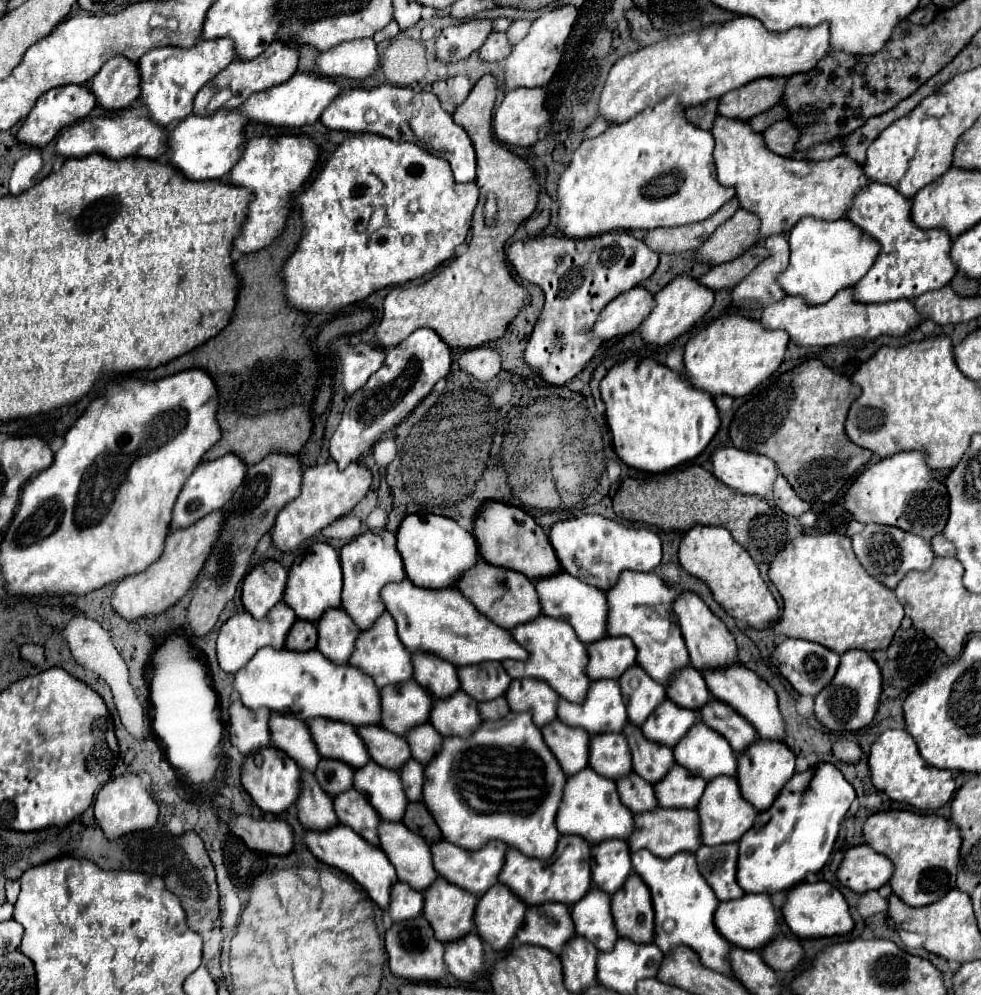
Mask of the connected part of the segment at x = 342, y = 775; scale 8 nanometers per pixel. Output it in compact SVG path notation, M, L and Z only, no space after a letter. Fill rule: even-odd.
M319 762L315 770L315 778L321 784L321 788L329 796L339 796L353 788L353 770L347 770L347 766L339 766L339 762Z

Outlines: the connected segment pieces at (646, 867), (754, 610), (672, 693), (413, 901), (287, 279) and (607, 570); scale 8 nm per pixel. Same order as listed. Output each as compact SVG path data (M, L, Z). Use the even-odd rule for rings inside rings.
M637 850L631 852L631 864L651 892L655 910L655 944L663 950L663 954L677 946L687 946L699 954L703 966L733 978L731 960L727 956L731 952L731 942L719 934L713 922L719 900L715 898L705 878L699 874L695 854L679 854L679 858L663 862L663 858L655 858L649 850Z
M693 526L679 546L679 562L685 572L703 580L713 598L737 620L745 620L755 630L767 630L779 620L779 606L763 582L755 560L749 552L739 546L725 528L715 526Z
M687 666L687 670L675 678L675 686L667 688L667 698L681 708L701 712L701 708L711 700L711 692L705 684L703 674L699 674L699 670L693 666Z
M397 882L391 890L391 906L389 916L393 922L413 920L423 912L423 894L415 894L409 886L403 886L403 882Z
M363 132L347 136L325 160L317 178L297 194L295 200L301 208L303 234L295 252L285 260L281 270L287 294L285 298L295 310L331 314L367 298L375 290L399 286L407 280L425 276L441 262L449 260L455 248L467 238L471 216L479 200L479 188L475 182L455 184L449 162L429 154L413 142L399 142ZM377 208L385 208L389 222L373 234L367 234L367 222Z
M585 514L553 524L549 540L567 574L603 592L609 592L617 584L623 570L651 572L661 562L661 540L655 532L647 528L627 528L599 514Z

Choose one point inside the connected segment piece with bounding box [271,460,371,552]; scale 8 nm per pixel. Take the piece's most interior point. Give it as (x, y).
(326, 494)

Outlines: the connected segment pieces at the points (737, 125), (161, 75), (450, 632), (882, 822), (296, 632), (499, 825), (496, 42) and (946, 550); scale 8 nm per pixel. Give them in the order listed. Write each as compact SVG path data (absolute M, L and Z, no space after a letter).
M717 116L711 132L715 138L713 156L717 166L717 180L723 186L735 186L735 198L739 200L741 208L761 220L757 242L763 242L773 234L787 234L795 222L805 216L823 220L843 218L847 202L855 196L857 190L867 186L861 164L843 156L821 162L805 162L771 154L771 150L763 146L761 134L753 132L741 120Z
M229 38L203 40L187 50L163 50L155 48L143 54L137 62L141 76L141 106L149 110L149 120L167 128L175 120L183 120L193 110L193 98L201 86L205 86L215 74L219 74L227 64L235 60L233 42Z
M411 580L383 588L383 604L397 622L399 640L411 652L435 654L453 666L473 666L481 662L527 660L527 650L519 646L513 634L491 622L455 588L455 590L419 590Z
M885 810L873 814L863 828L863 838L879 854L891 858L895 872L891 878L893 894L897 894L909 906L927 906L937 902L955 888L961 834L949 818L923 816L907 810Z
M297 620L291 628L291 634L287 636L285 648L291 648L295 652L307 652L317 646L317 626L311 622Z
M511 712L499 722L483 722L483 730L475 738L445 738L443 754L425 766L427 782L423 786L423 802L439 824L443 838L465 850L481 850L491 840L501 840L523 854L549 860L555 854L559 832L555 828L557 810L563 798L567 776L563 774L557 758L543 742L541 730L533 724L531 712Z
M491 32L485 44L479 48L481 62L499 62L511 52L511 44L507 42L505 32Z
M943 534L935 536L935 538L931 540L931 546L933 546L933 552L935 552L937 556L955 556L955 546L951 546L951 542L949 542Z

